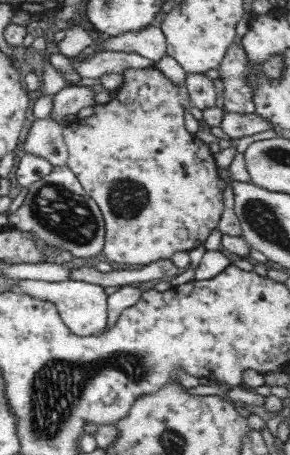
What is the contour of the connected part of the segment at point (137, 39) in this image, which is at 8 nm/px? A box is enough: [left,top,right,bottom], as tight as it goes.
[103,26,166,62]

